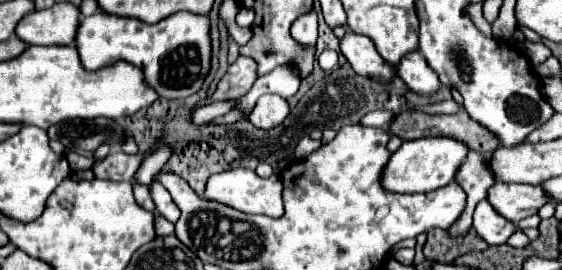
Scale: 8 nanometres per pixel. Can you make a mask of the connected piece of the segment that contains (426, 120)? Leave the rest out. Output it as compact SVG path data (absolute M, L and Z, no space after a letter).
M402 111L396 115L396 119L390 123L390 133L408 141L408 139L420 139L420 137L454 137L462 143L466 143L470 149L482 151L482 153L492 153L494 149L500 147L500 141L492 131L476 123L474 119L468 117L466 111L458 111L456 115L426 115L420 111Z

